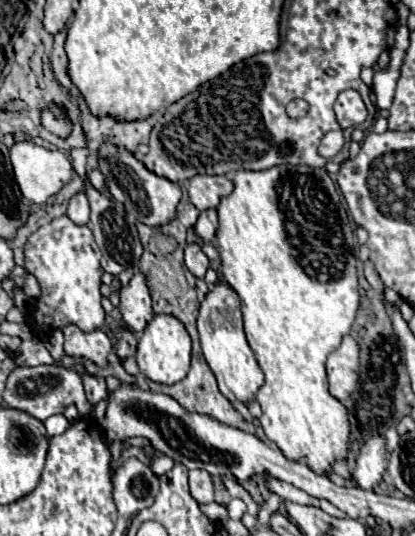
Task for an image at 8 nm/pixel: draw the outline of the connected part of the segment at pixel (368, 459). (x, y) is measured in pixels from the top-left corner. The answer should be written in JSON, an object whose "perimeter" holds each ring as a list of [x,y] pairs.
{"perimeter":[[[370,437],[356,459],[352,481],[356,481],[360,489],[374,489],[382,481],[384,471],[386,471],[384,437]]]}

